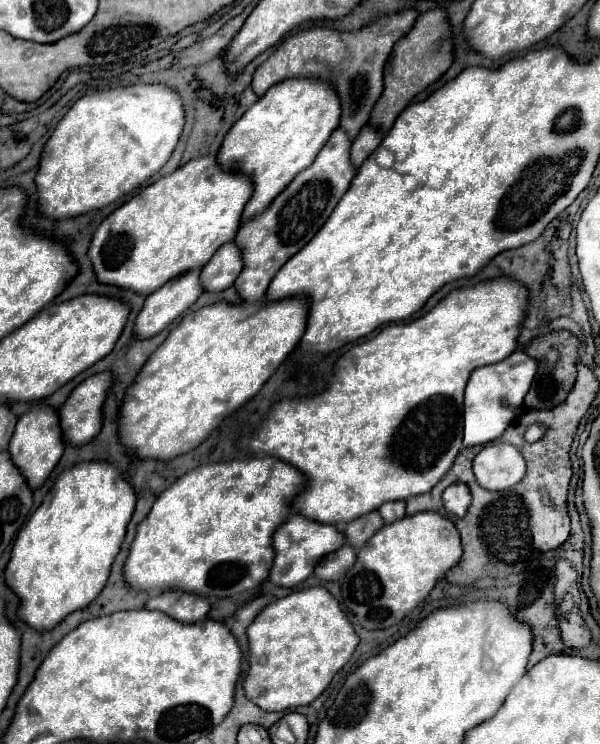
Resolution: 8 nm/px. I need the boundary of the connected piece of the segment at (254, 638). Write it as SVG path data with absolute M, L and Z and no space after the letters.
M324 586L296 590L270 602L250 624L248 640L250 670L244 690L266 712L310 704L326 690L334 674L344 668L360 642L338 600Z

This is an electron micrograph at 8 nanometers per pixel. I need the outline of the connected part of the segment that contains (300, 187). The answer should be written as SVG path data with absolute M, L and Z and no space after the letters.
M340 128L332 132L330 140L324 144L312 166L302 170L286 188L280 192L274 202L268 206L268 210L250 222L246 222L234 242L242 250L244 268L240 276L234 282L234 288L238 290L240 298L248 304L256 304L264 300L264 294L268 290L270 280L274 274L298 252L302 250L314 234L322 228L322 224L332 214L334 206L338 204L340 196L348 190L356 170L352 170L352 162L348 162L348 150L352 142L340 134Z

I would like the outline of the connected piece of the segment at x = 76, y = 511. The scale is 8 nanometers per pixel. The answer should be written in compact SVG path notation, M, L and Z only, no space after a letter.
M82 462L64 470L42 504L30 516L28 524L18 532L6 566L6 584L20 598L16 616L30 628L44 632L60 624L70 612L88 606L106 586L112 562L120 552L126 526L136 506L132 486L108 462Z

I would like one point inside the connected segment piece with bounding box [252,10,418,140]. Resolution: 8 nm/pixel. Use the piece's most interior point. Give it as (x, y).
(353, 61)

